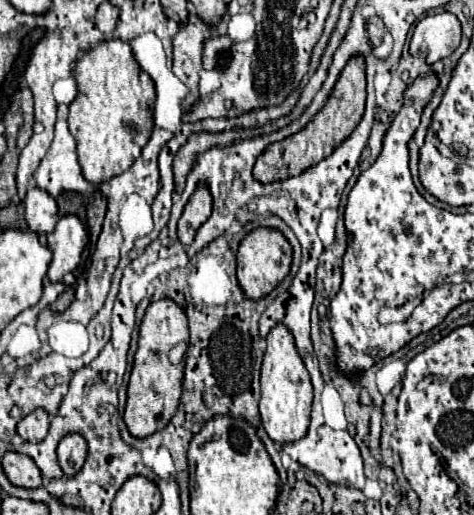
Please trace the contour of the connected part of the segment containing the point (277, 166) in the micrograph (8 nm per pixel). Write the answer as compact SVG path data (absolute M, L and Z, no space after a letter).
M357 56L345 66L333 88L331 98L327 100L323 110L307 124L307 128L303 128L301 132L293 134L283 142L271 144L265 150L265 154L257 158L253 168L253 178L261 184L271 184L287 180L289 176L299 176L313 164L325 160L325 156L331 156L337 144L341 144L345 136L353 134L353 128L357 128L357 124L361 122L363 112L365 112L365 62L361 56Z

